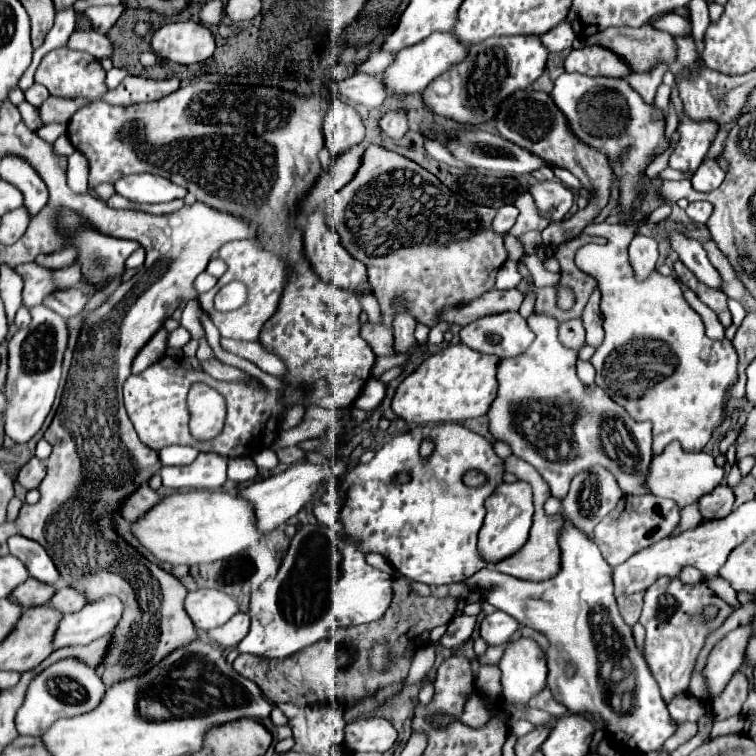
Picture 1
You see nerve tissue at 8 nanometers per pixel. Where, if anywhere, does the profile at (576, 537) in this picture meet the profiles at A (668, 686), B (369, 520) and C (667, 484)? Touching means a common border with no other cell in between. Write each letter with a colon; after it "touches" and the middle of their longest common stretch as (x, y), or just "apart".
A: touches (654, 679)
B: touches (473, 573)
C: apart

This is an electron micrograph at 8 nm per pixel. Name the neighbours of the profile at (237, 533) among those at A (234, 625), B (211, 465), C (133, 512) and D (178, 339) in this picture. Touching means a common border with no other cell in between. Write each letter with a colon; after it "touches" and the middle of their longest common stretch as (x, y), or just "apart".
A: apart
B: touches (199, 489)
C: touches (148, 512)
D: apart

